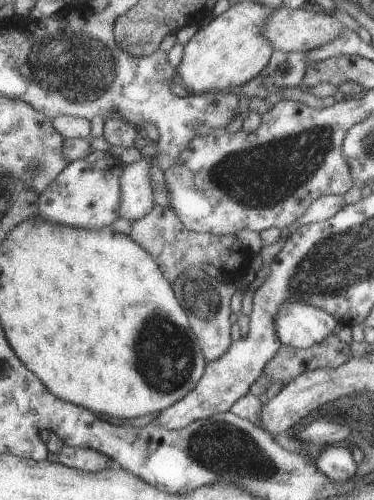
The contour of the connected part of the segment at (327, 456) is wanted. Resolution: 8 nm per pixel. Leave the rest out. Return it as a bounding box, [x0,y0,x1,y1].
[315,444,358,482]

